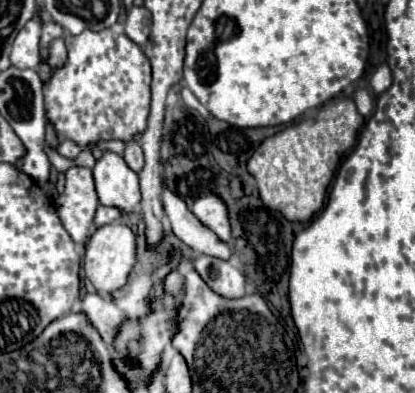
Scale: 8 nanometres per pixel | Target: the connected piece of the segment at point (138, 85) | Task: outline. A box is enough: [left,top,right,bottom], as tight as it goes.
[44,28,150,146]

